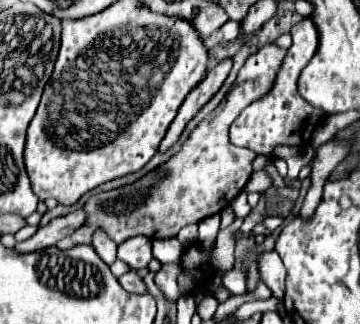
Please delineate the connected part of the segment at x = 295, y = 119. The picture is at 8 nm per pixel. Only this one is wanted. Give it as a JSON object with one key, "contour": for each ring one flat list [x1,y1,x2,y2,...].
{"contour":[[298,23,292,27,290,35,294,37,292,47,286,51,286,57,278,69,274,87,260,97,258,101,250,103,232,123,230,127,230,141,238,147,248,147,252,151,256,151,258,155,268,155,272,153,272,147,278,143,284,145,302,145,310,139,310,129,312,129,312,121,316,117,324,117,322,111,310,107,296,91,296,81,300,71,306,67,306,63,312,59,314,51,316,51,316,43,318,43,318,35,316,35,316,27,314,23]]}

